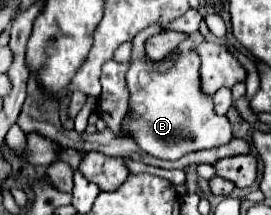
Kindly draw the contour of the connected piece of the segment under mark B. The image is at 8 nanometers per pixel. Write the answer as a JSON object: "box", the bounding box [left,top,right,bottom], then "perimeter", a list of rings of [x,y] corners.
{"box":[125,24,233,160],"perimeter":[[[153,24],[133,38],[133,56],[131,68],[127,70],[127,84],[131,92],[129,100],[129,118],[125,120],[125,130],[129,136],[151,156],[163,160],[177,160],[183,154],[223,146],[233,138],[231,122],[227,116],[219,116],[213,110],[213,102],[207,94],[201,94],[199,82],[199,58],[193,52],[193,46],[203,42],[199,32],[191,34],[181,46],[181,56],[177,64],[161,74],[155,72],[145,56],[143,44],[149,34],[157,34],[162,30],[159,24]]]}

